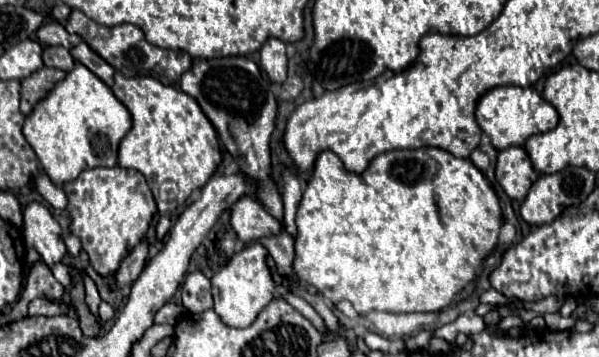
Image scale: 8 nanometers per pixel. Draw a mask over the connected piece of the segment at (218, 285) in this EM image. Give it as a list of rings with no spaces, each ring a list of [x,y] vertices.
[[[251,245],[239,253],[235,253],[231,257],[231,261],[211,277],[211,295],[215,301],[213,311],[219,315],[219,319],[223,319],[223,323],[227,327],[249,327],[255,321],[255,317],[261,313],[261,309],[275,297],[275,285],[273,285],[269,267],[265,265],[265,255],[267,255],[267,249],[263,245]]]

